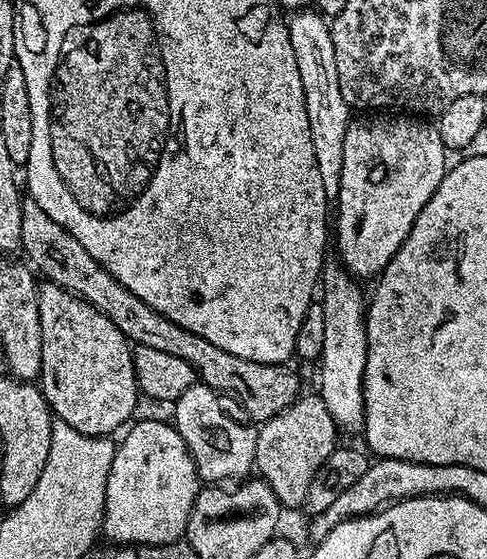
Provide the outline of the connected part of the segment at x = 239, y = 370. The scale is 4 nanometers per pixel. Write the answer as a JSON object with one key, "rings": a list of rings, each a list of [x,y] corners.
{"rings":[[[43,215],[40,223],[28,222],[23,232],[22,250],[31,254],[31,259],[39,267],[47,270],[46,278],[52,283],[61,284],[66,291],[74,291],[82,295],[99,311],[106,313],[134,344],[161,349],[164,353],[181,356],[193,365],[198,382],[204,383],[218,391],[220,396],[235,395],[237,402],[243,406],[242,414],[252,424],[268,423],[277,413],[289,409],[299,399],[305,383],[294,366],[281,363],[258,363],[245,361],[241,357],[233,357],[233,353],[225,353],[225,349],[217,349],[217,345],[209,345],[205,337],[197,337],[167,317],[160,311],[155,311],[149,305],[138,299],[129,289],[122,287],[119,282],[106,271],[99,262],[91,256],[53,217]]]}

